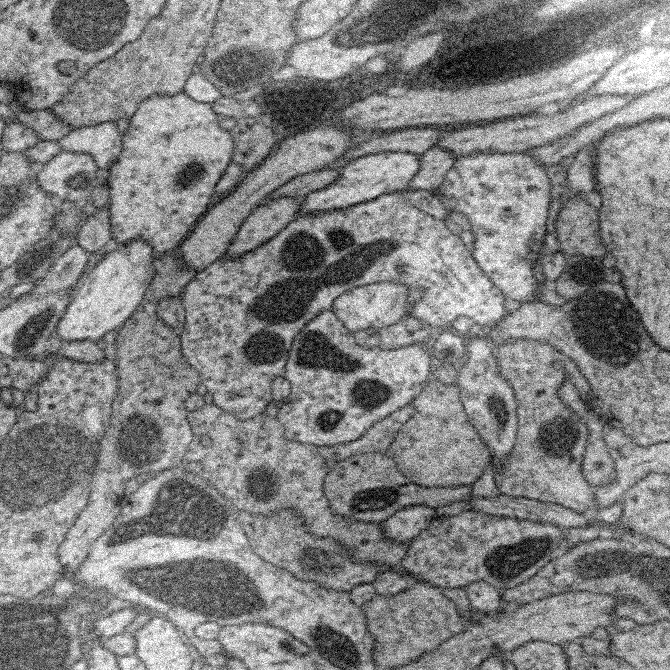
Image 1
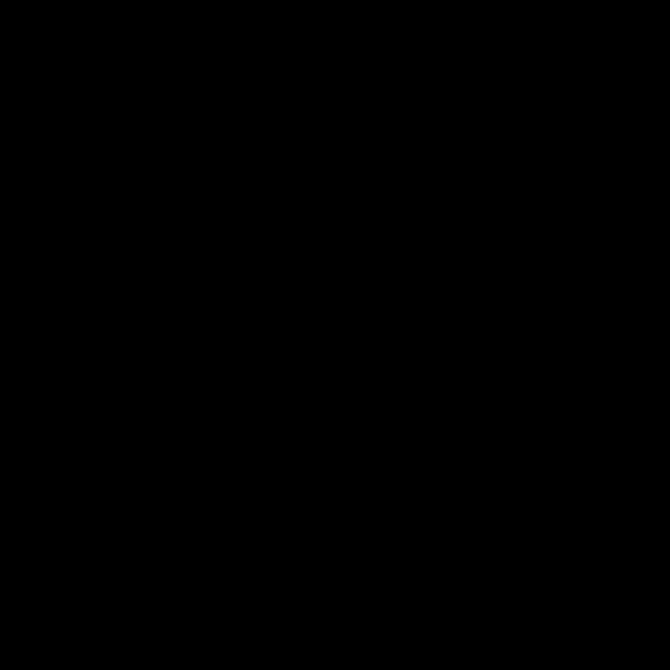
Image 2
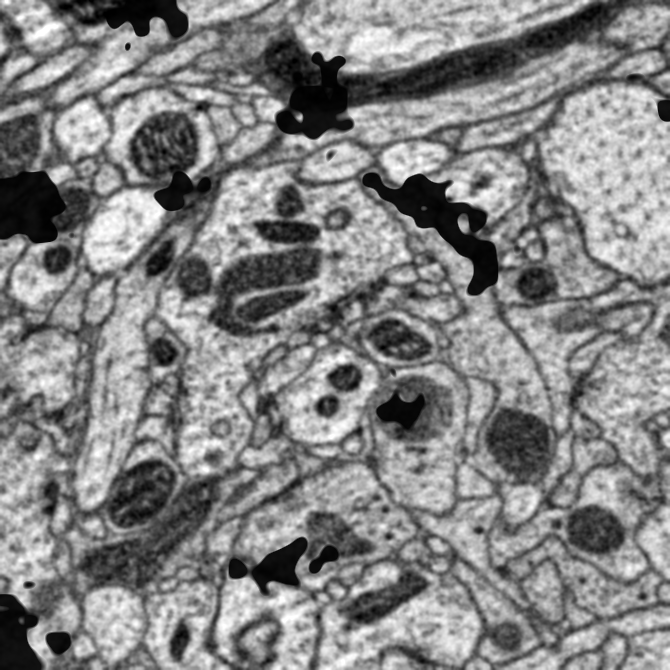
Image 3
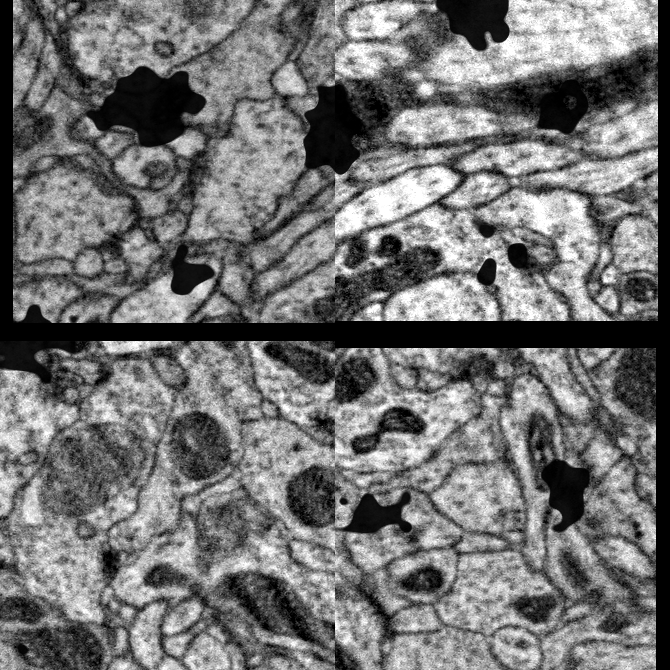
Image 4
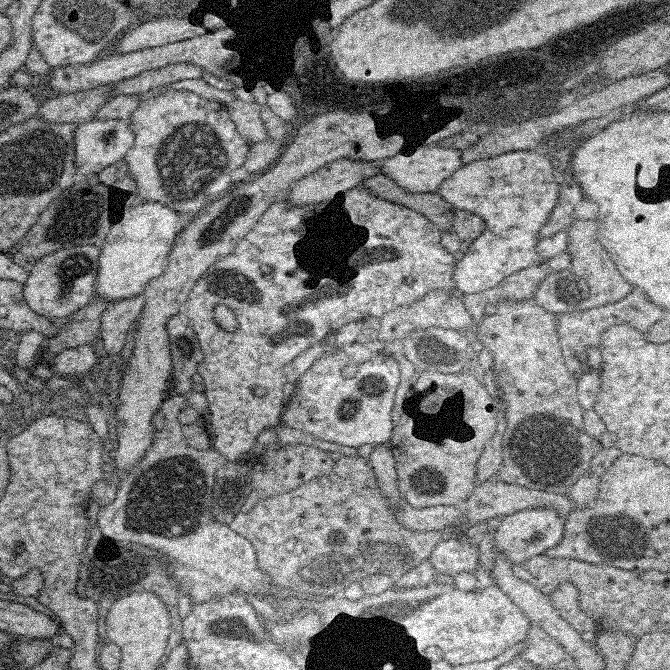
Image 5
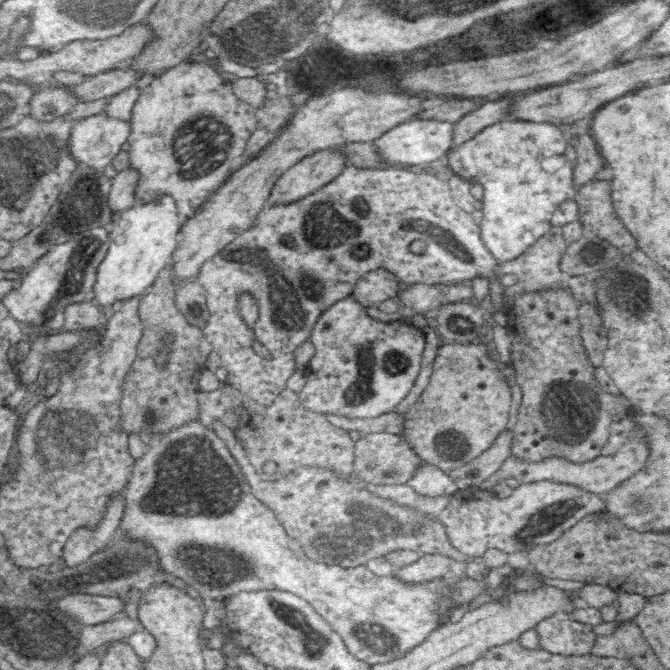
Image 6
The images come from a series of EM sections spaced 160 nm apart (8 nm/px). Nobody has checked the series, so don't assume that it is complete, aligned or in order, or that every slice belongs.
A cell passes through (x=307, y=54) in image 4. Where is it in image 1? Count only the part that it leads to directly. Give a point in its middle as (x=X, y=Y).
(x=255, y=28)

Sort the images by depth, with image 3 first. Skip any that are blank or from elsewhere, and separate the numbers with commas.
3, 5, 6, 1, 4

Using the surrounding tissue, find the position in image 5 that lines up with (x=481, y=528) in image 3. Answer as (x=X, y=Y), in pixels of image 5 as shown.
(x=506, y=531)

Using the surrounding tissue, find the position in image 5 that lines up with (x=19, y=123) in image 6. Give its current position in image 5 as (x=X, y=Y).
(x=8, y=142)

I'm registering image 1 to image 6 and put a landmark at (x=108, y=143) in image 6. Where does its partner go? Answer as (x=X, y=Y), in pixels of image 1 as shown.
(x=93, y=166)

